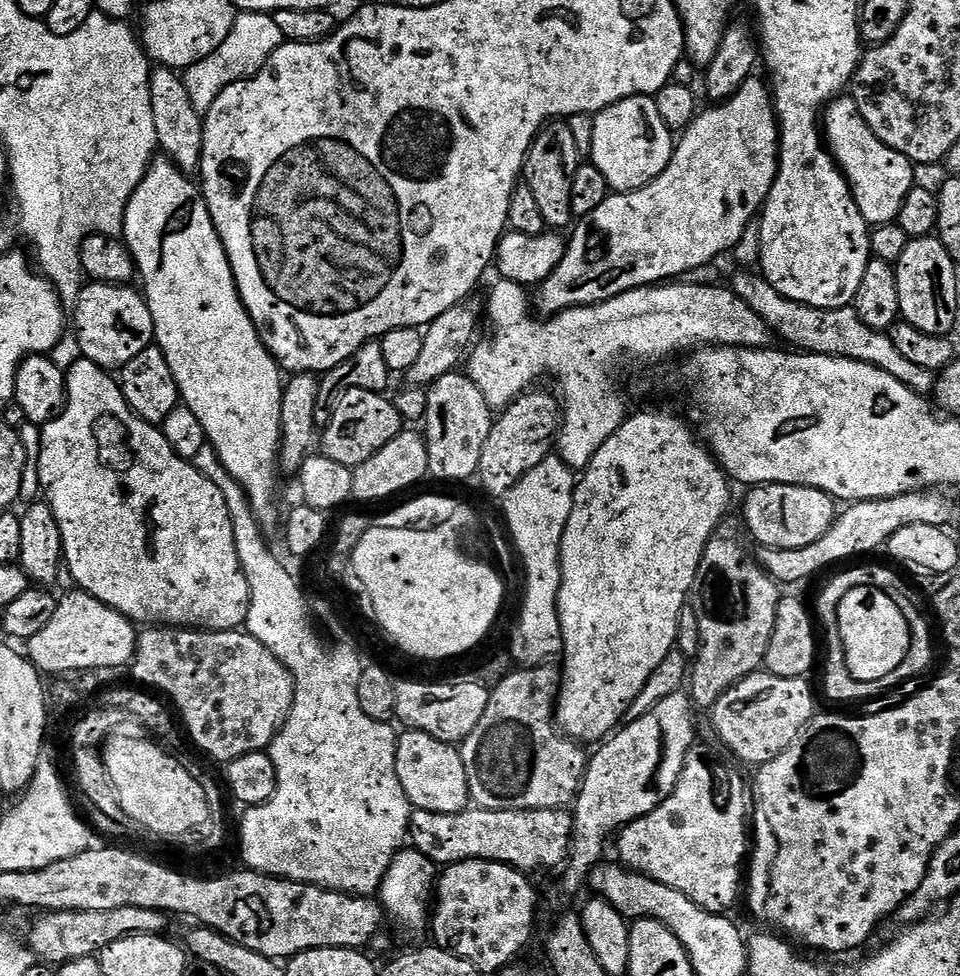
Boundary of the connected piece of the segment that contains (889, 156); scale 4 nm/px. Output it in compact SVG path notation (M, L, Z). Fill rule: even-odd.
M841 94L824 109L822 113L822 132L826 137L826 147L836 161L836 167L844 174L844 179L848 182L848 187L852 190L852 196L856 200L858 210L862 218L870 226L890 224L895 221L900 212L902 202L906 194L914 187L912 183L912 169L914 167L911 160L907 160L898 150L890 150L890 146L883 144L858 115L858 106L852 101L851 95Z

